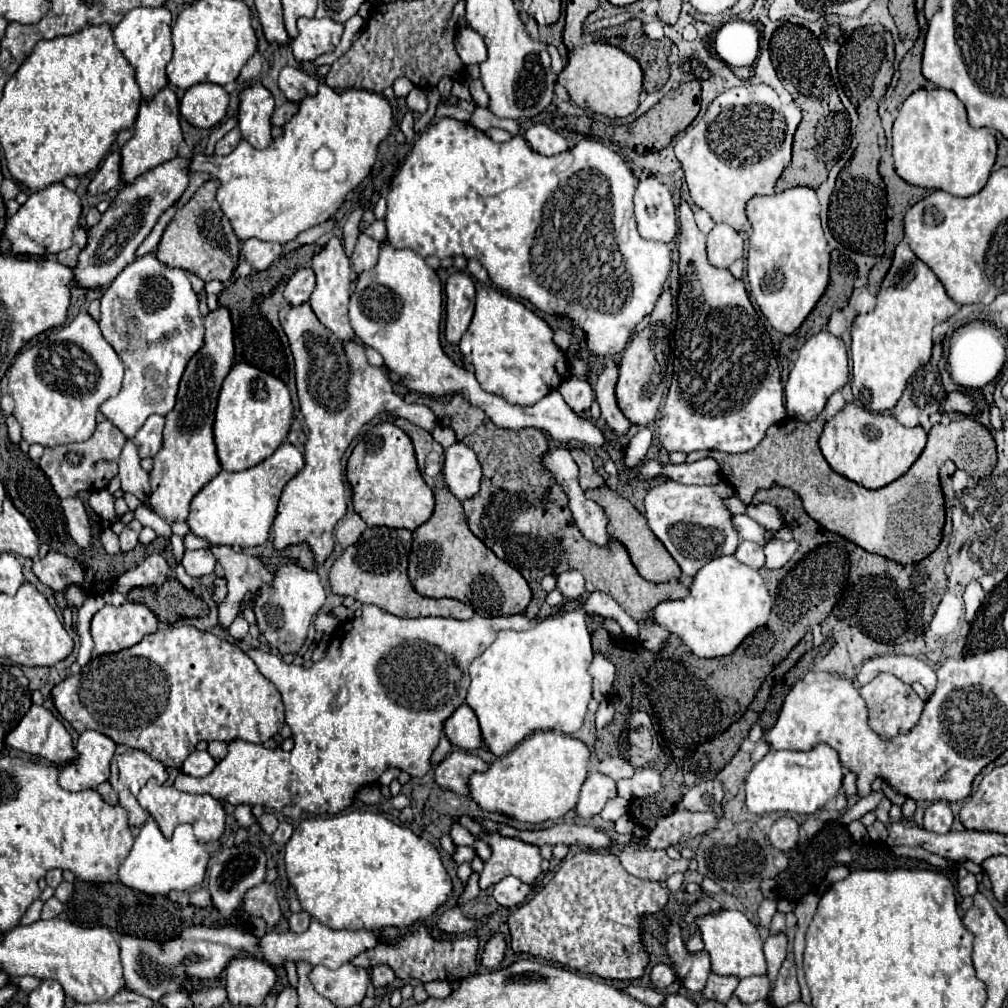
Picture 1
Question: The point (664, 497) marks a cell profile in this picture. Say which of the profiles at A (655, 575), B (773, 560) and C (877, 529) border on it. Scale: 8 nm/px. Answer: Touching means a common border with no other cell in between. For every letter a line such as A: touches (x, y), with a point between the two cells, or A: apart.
A: touches (663, 544)
B: apart
C: touches (730, 485)

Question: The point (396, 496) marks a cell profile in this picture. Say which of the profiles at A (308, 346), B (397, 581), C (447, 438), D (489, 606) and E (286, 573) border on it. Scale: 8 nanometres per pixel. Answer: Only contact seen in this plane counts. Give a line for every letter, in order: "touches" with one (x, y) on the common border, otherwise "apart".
A: touches (345, 481)
B: touches (390, 528)
C: apart
D: touches (433, 502)
E: apart

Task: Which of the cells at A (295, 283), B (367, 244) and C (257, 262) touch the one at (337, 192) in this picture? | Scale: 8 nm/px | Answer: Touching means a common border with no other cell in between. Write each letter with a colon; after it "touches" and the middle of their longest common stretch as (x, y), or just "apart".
A: apart
B: apart
C: touches (263, 240)

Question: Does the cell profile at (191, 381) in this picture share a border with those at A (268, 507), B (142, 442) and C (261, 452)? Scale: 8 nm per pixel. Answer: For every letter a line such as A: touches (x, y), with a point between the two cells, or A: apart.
A: touches (198, 492)
B: touches (162, 438)
C: touches (214, 419)

